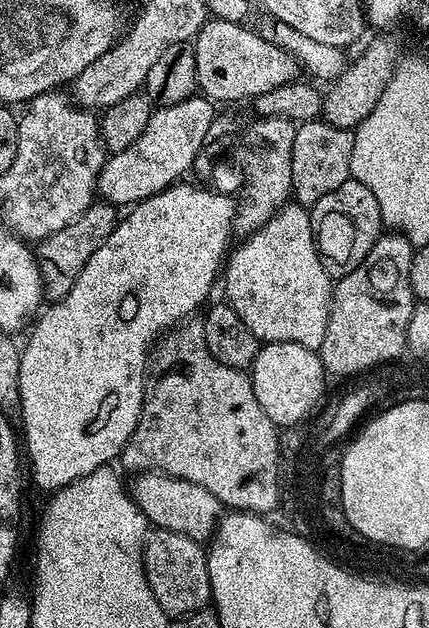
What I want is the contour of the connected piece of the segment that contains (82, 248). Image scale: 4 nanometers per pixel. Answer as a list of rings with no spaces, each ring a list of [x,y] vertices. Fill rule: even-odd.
[[[94,203],[83,216],[76,217],[74,221],[67,223],[67,227],[63,227],[63,231],[55,231],[55,235],[44,237],[40,241],[36,246],[35,256],[45,284],[45,297],[50,302],[63,299],[63,295],[67,295],[67,291],[71,291],[71,287],[75,287],[75,279],[79,279],[79,271],[83,271],[83,267],[87,267],[87,259],[91,259],[91,255],[95,255],[95,251],[99,251],[99,247],[103,247],[107,235],[111,235],[118,220],[118,206]]]

